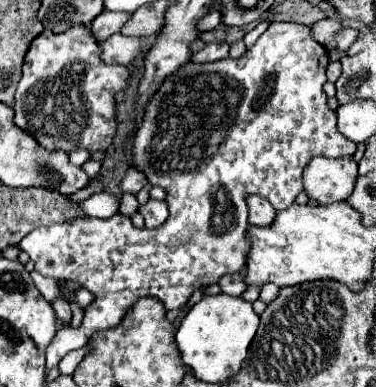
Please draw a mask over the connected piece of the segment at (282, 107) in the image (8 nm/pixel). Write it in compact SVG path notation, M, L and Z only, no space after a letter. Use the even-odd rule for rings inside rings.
M274 21L240 59L228 57L200 65L186 63L160 85L134 135L132 163L152 185L166 189L165 201L169 209L166 223L158 229L142 231L136 229L128 217L120 215L112 215L110 219L84 217L72 223L38 227L18 245L36 263L40 275L74 281L96 297L92 305L84 309L84 321L78 329L60 327L56 331L52 345L48 345L45 352L47 370L56 367L68 351L85 346L94 331L110 329L120 323L126 309L130 309L138 297L152 295L164 301L166 309L178 309L196 289L216 283L226 273L242 271L248 249L246 195L256 193L266 197L274 209L288 209L304 189L302 171L312 157L354 155L356 145L336 129L336 113L328 107L326 93L322 91L326 83L326 65L328 53L312 39L306 25Z

